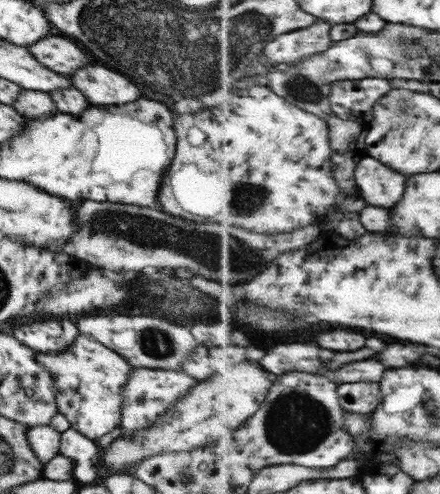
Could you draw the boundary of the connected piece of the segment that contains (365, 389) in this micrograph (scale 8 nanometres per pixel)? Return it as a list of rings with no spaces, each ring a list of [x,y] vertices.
[[[355,382],[343,384],[339,388],[341,388],[341,404],[346,412],[372,415],[384,398],[379,382]]]

